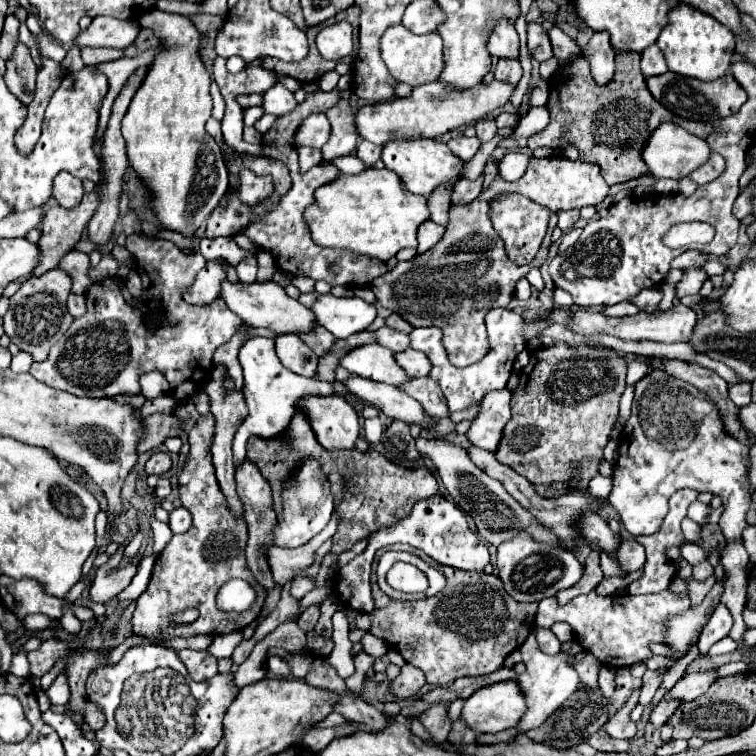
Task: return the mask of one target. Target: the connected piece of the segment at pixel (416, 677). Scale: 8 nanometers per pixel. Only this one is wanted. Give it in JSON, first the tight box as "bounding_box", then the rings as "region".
{"bounding_box":[388,665,426,699],"region":[[[404,665],[400,675],[388,683],[388,689],[394,697],[398,699],[410,699],[414,697],[422,687],[426,685],[424,681],[424,673],[420,673],[420,669],[416,669],[414,665]]]}

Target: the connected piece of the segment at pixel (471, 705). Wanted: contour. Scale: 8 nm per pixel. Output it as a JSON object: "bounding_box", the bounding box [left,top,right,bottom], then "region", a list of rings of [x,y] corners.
{"bounding_box":[460,681,524,733],"region":[[[504,681],[468,697],[460,717],[476,733],[498,733],[514,727],[522,715],[524,697],[516,681]]]}

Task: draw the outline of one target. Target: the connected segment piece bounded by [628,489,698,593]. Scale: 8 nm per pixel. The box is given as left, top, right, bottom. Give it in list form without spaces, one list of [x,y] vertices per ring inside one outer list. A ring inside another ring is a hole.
[[[682,489],[680,493],[674,493],[674,495],[670,497],[670,511],[668,511],[668,515],[666,515],[666,519],[664,519],[664,529],[660,529],[658,533],[654,533],[654,535],[650,535],[650,537],[636,537],[636,541],[640,541],[640,543],[644,545],[644,549],[646,549],[646,567],[644,567],[644,577],[628,585],[628,591],[630,591],[630,593],[658,593],[658,591],[668,589],[668,585],[670,585],[670,581],[672,581],[672,577],[674,577],[674,573],[676,573],[676,567],[674,567],[674,563],[666,557],[666,549],[672,547],[672,545],[674,545],[674,547],[680,547],[680,545],[684,543],[684,535],[682,535],[680,523],[682,523],[682,519],[686,517],[688,505],[690,505],[692,501],[696,501],[696,499],[698,499],[698,493],[696,493],[694,489]]]

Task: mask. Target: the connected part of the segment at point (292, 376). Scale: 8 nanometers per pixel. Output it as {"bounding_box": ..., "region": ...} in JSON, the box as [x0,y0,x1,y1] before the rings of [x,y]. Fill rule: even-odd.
{"bounding_box":[234,337,334,463],"region":[[[250,337],[242,347],[240,347],[240,365],[244,369],[244,387],[242,393],[246,397],[246,405],[250,409],[250,415],[246,421],[240,425],[234,437],[234,463],[240,463],[246,457],[246,441],[250,437],[262,437],[262,439],[274,439],[286,433],[292,417],[292,407],[294,403],[304,395],[325,396],[332,395],[334,389],[330,383],[316,381],[316,379],[306,379],[300,377],[292,371],[288,371],[276,351],[274,351],[274,339],[270,337]]]}

